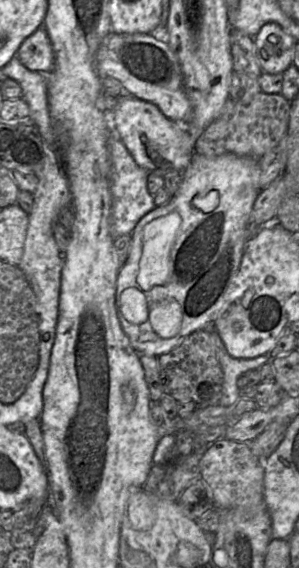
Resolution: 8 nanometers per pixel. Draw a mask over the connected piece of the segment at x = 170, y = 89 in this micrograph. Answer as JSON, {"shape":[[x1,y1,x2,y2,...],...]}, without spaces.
{"shape":[[161,24,151,34,119,34,111,31,97,51,95,65,100,77,117,79,128,95,153,103,172,121,188,124,192,105,184,89,178,58,165,40,165,30,166,27]]}

